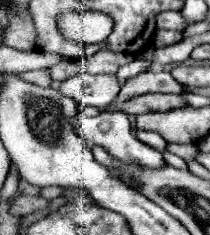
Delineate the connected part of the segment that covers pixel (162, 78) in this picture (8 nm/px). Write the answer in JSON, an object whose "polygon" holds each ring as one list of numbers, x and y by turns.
{"polygon":[[148,70,124,82,117,96,118,100,129,100,147,93,184,94,182,86,172,78,170,72]]}

